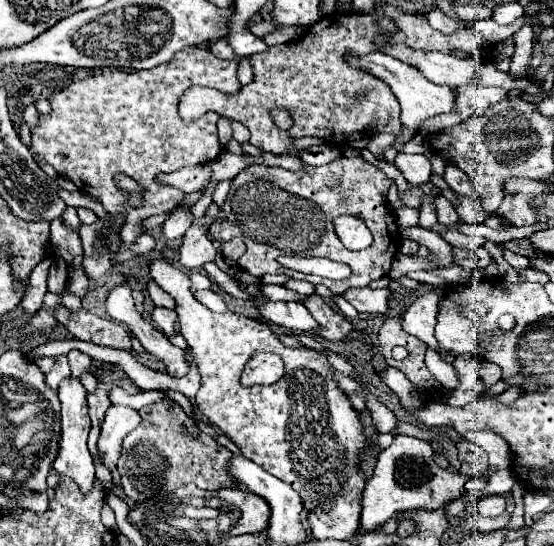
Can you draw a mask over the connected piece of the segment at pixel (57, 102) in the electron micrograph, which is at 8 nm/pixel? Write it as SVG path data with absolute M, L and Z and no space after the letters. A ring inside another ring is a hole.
M185 48L183 52L177 52L167 64L159 64L151 70L137 70L137 72L105 70L85 80L77 80L69 88L55 92L49 98L53 110L45 116L39 116L39 124L31 130L33 132L31 152L33 156L45 158L45 162L53 166L59 176L69 178L81 192L97 200L109 214L125 212L127 214L127 234L123 236L123 242L127 248L131 248L137 242L137 238L145 234L141 226L145 218L175 210L175 206L185 196L185 192L181 190L157 184L155 176L159 172L175 172L185 166L207 164L223 152L223 146L219 144L219 138L217 138L219 116L215 112L207 112L199 120L193 120L193 122L183 122L179 118L179 100L183 92L191 86L207 86L207 88L217 88L221 92L239 92L241 84L237 82L235 72L237 72L237 62L233 60L219 60L207 48ZM117 172L131 176L143 186L143 196L145 196L143 208L137 208L137 210L127 208L127 202L125 202L127 196L119 192L113 184L113 174Z

